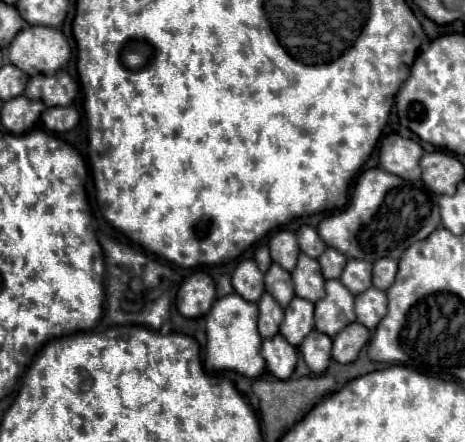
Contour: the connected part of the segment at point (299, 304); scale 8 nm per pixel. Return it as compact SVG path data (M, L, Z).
M294 298L284 310L284 320L280 324L280 334L292 344L298 346L304 336L314 328L314 304L304 298Z

